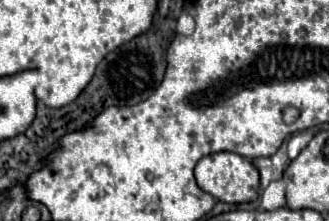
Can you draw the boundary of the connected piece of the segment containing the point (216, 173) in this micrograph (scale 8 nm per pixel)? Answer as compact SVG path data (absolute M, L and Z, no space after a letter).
M211 153L195 167L197 185L223 203L249 203L257 199L259 171L237 153Z

